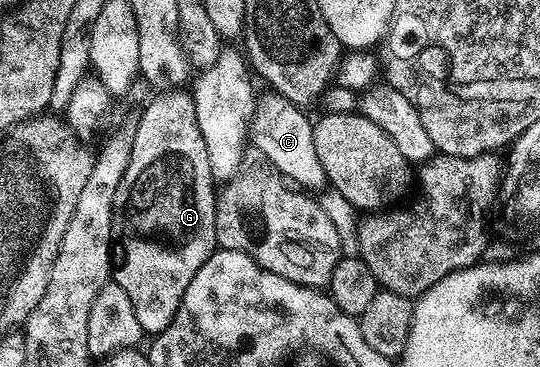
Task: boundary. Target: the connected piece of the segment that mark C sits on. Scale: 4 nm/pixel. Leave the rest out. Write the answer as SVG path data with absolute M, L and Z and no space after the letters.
M267 92L262 99L256 101L254 117L250 120L249 140L252 147L266 154L272 165L281 175L298 187L313 190L322 189L326 185L325 171L319 164L315 153L315 142L312 119L308 119L298 105L274 92Z

